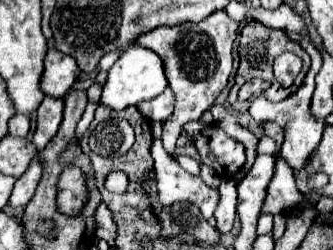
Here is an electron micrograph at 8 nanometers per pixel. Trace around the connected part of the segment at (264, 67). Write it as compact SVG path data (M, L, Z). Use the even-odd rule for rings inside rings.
M249 21L249 23L241 29L241 39L239 39L239 59L241 59L241 63L239 63L239 69L237 69L237 75L235 75L235 85L231 87L229 97L227 97L227 103L229 103L231 109L235 109L237 113L243 113L243 103L237 101L237 91L239 91L239 87L243 85L243 81L249 81L249 79L255 79L255 77L257 77L257 79L269 81L271 87L263 93L263 97L269 99L269 101L273 101L273 103L279 103L279 101L287 99L287 97L301 85L301 81L303 81L303 77L305 77L305 73L309 71L309 65L311 65L311 59L309 59L307 51L305 51L303 47L299 47L299 43L291 41L289 35L287 35L283 29L273 29L273 27L267 27L267 25L259 23L259 21ZM285 51L291 51L291 53L295 53L295 55L299 55L299 57L303 59L303 71L297 75L295 83L293 83L291 87L287 87L287 89L281 87L281 85L275 81L275 77L273 77L273 59L275 59L277 55L285 53Z

